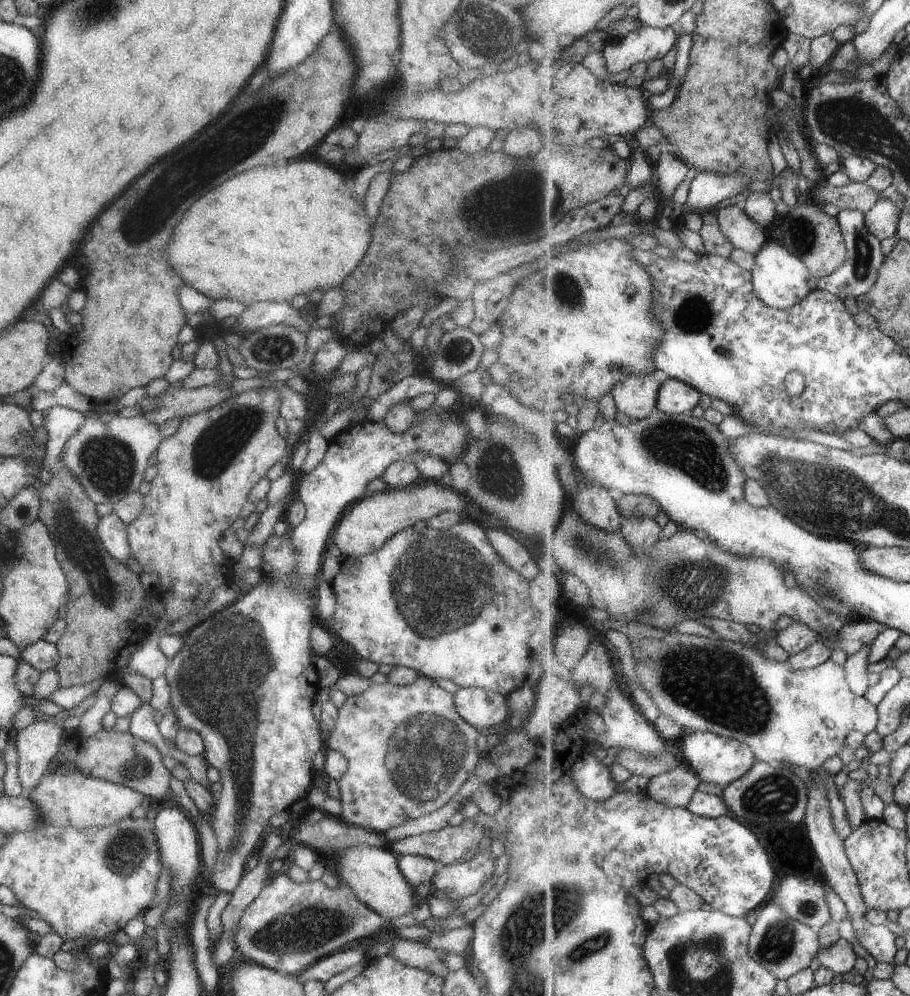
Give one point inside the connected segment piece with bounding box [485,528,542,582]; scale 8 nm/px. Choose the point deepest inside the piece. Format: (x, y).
(520, 559)

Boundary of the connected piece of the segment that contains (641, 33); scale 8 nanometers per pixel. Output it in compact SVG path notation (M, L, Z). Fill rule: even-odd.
M641 25L624 38L612 39L604 49L606 68L611 73L629 70L639 62L649 64L665 58L675 48L677 34L674 28L658 28Z

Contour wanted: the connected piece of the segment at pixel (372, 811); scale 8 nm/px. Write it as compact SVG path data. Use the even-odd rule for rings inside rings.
M418 675L411 684L395 685L388 681L383 684L372 683L368 688L365 688L360 694L356 696L347 696L341 708L337 709L335 721L333 722L333 730L329 735L323 736L325 738L325 746L327 749L338 751L342 756L345 756L347 762L347 769L344 774L339 776L336 781L339 785L339 804L341 805L341 818L343 821L356 826L361 826L371 833L381 834L388 829L397 827L405 822L421 818L427 814L431 814L442 808L463 785L467 776L471 774L477 762L482 758L476 752L476 738L480 731L473 726L466 724L455 711L453 704L453 695L445 692L437 686L435 679L428 678L424 675Z

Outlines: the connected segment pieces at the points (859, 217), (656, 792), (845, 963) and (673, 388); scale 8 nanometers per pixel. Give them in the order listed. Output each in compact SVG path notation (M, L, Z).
M844 209L839 211L837 218L840 222L841 231L845 236L845 243L848 245L848 260L841 268L837 268L836 272L818 280L817 286L821 291L829 292L840 297L841 300L856 299L859 296L864 296L863 294L867 294L877 283L886 256L881 250L881 240L875 238L869 232L867 222L865 222L865 214L861 210Z
M678 766L659 776L652 777L646 793L671 808L685 808L696 795L701 780L688 767Z
M841 938L829 948L820 946L817 960L819 960L821 967L831 970L834 974L843 975L855 968L855 962L861 955L860 951L853 948L853 944Z
M669 377L661 386L656 409L665 414L692 412L693 408L699 404L701 396L703 392L699 388L693 388L692 385Z

